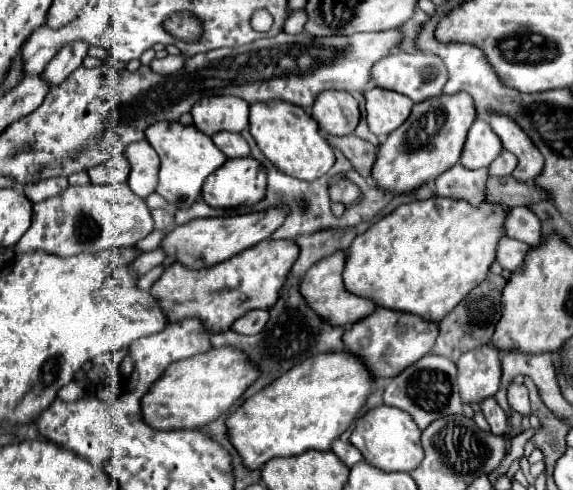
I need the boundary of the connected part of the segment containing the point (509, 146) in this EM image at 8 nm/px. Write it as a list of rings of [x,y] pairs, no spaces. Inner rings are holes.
[[[493,114],[489,120],[493,132],[501,138],[503,150],[517,156],[517,168],[513,176],[521,182],[531,182],[543,168],[541,152],[535,148],[535,144],[529,140],[529,136],[511,120],[505,116]]]

